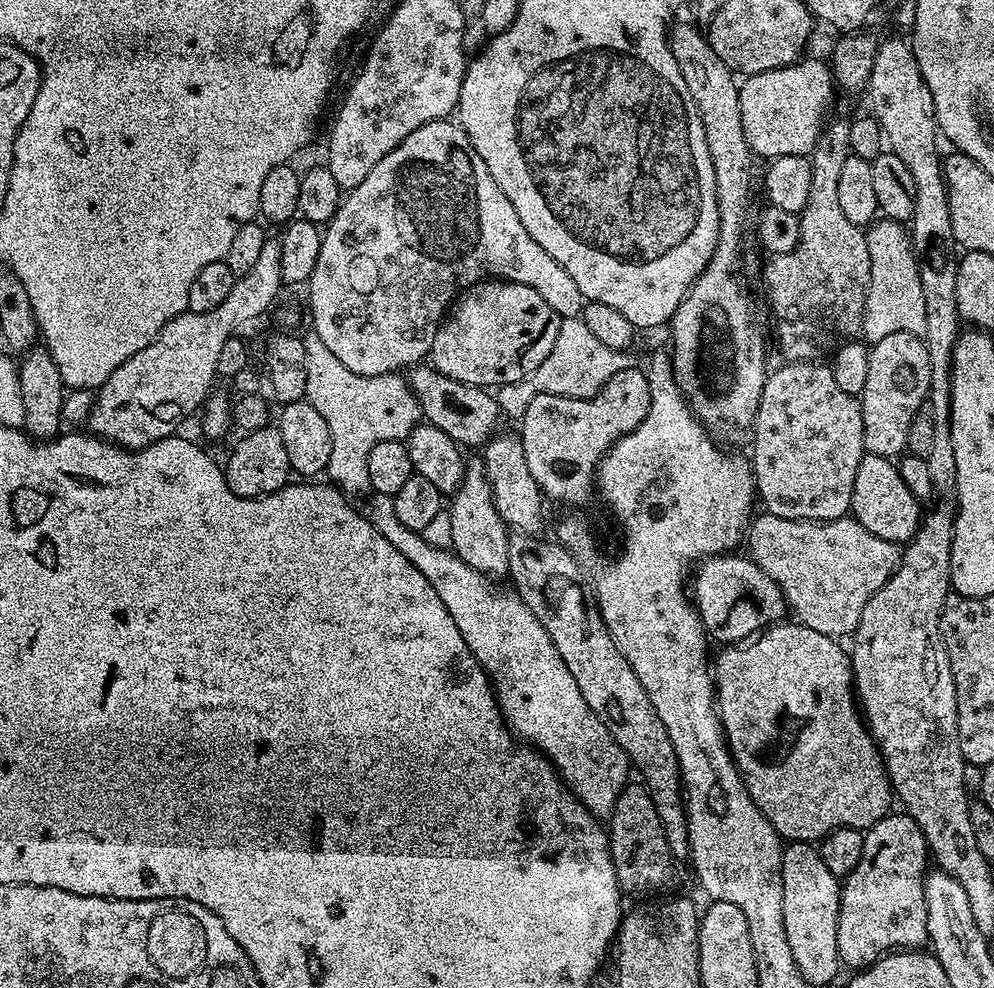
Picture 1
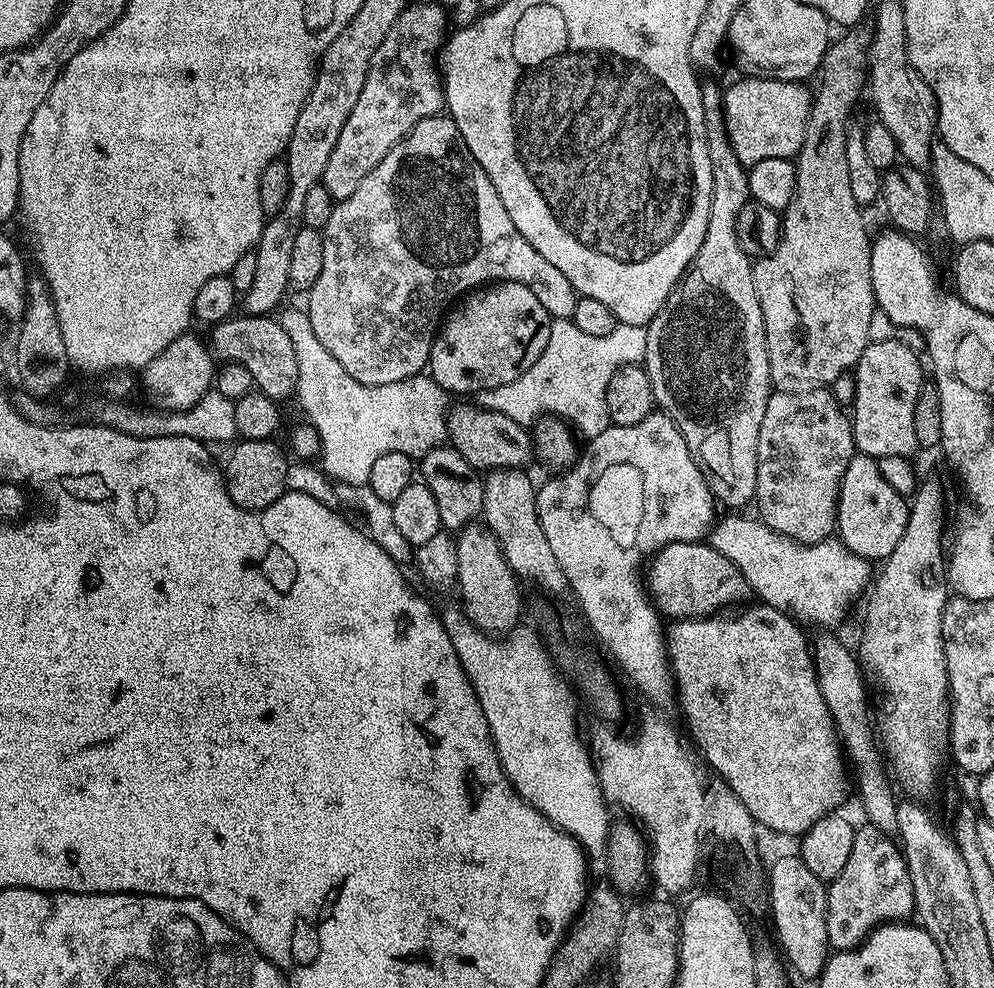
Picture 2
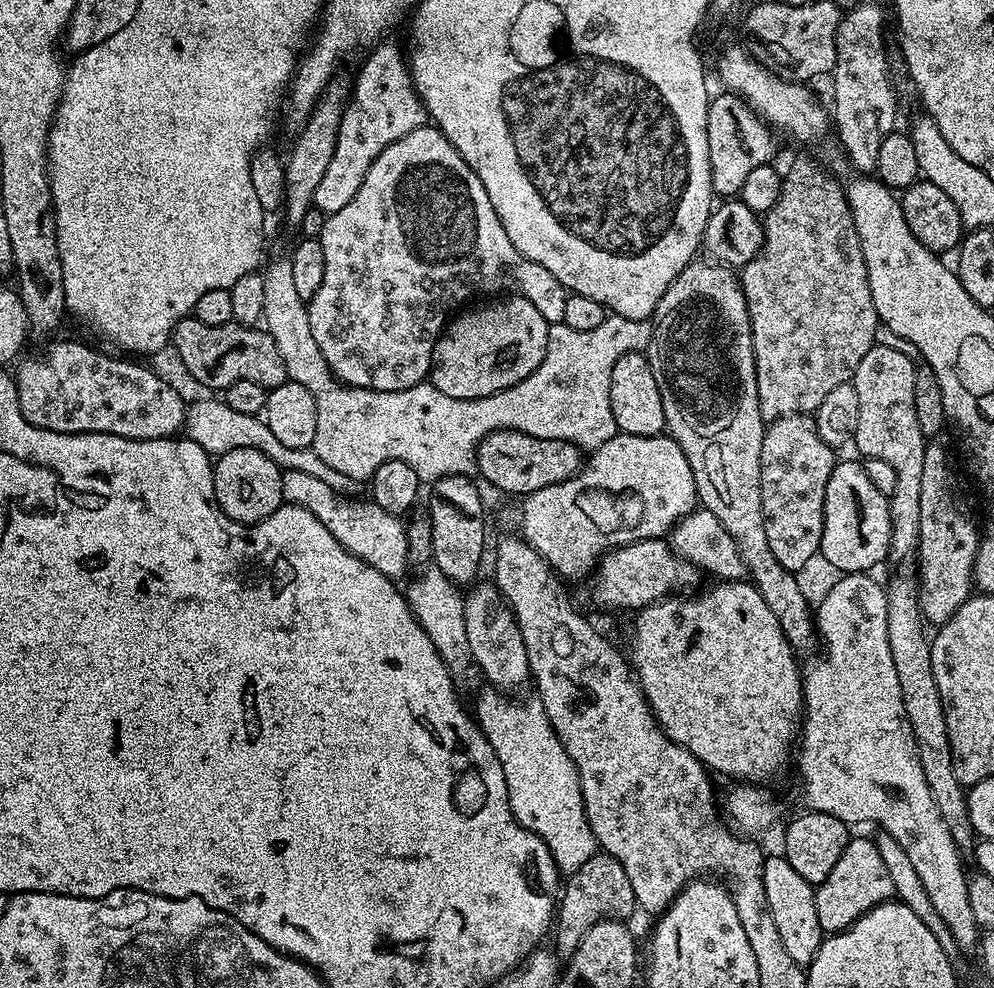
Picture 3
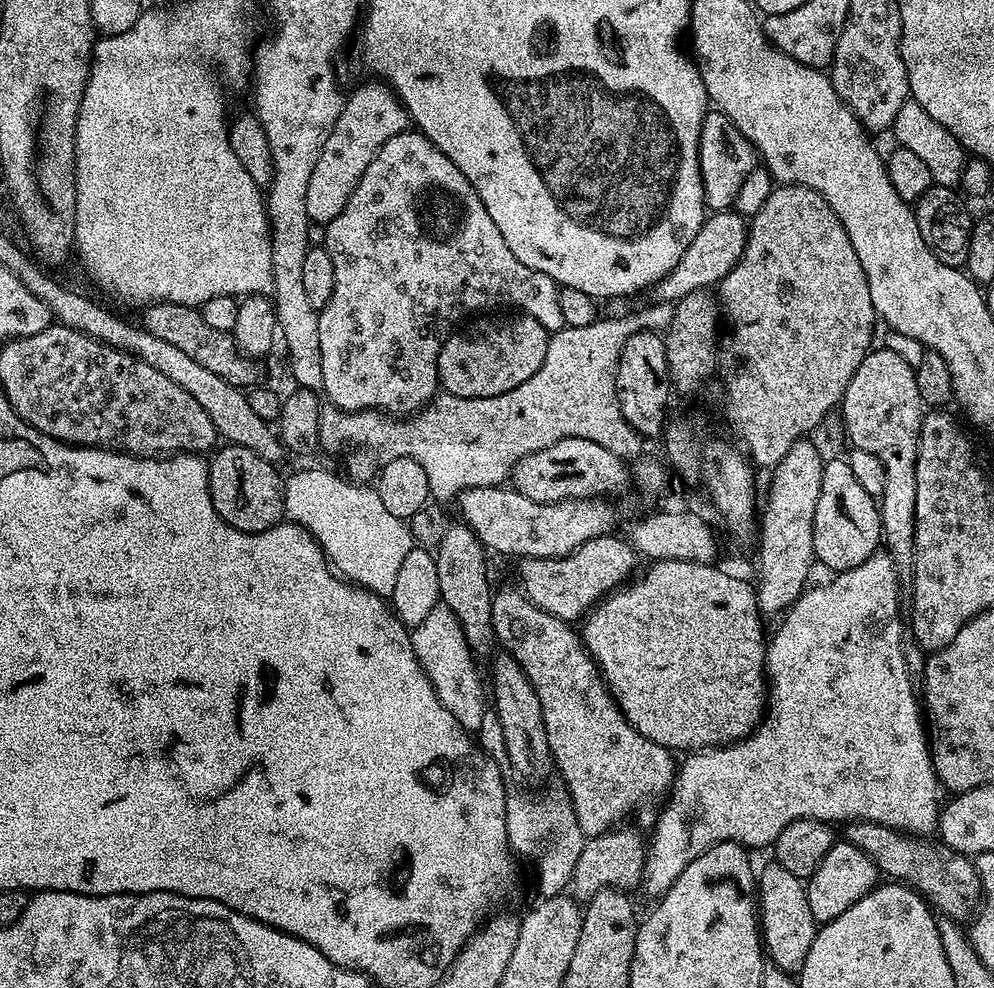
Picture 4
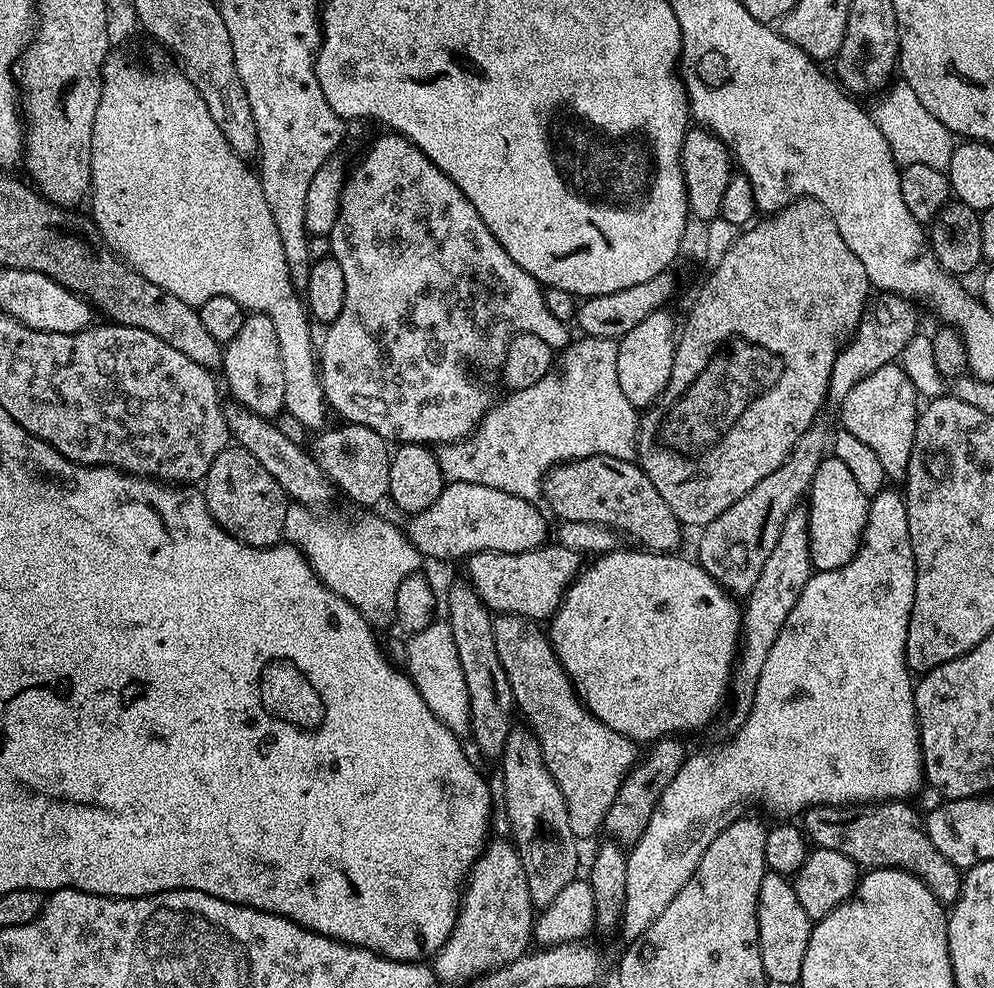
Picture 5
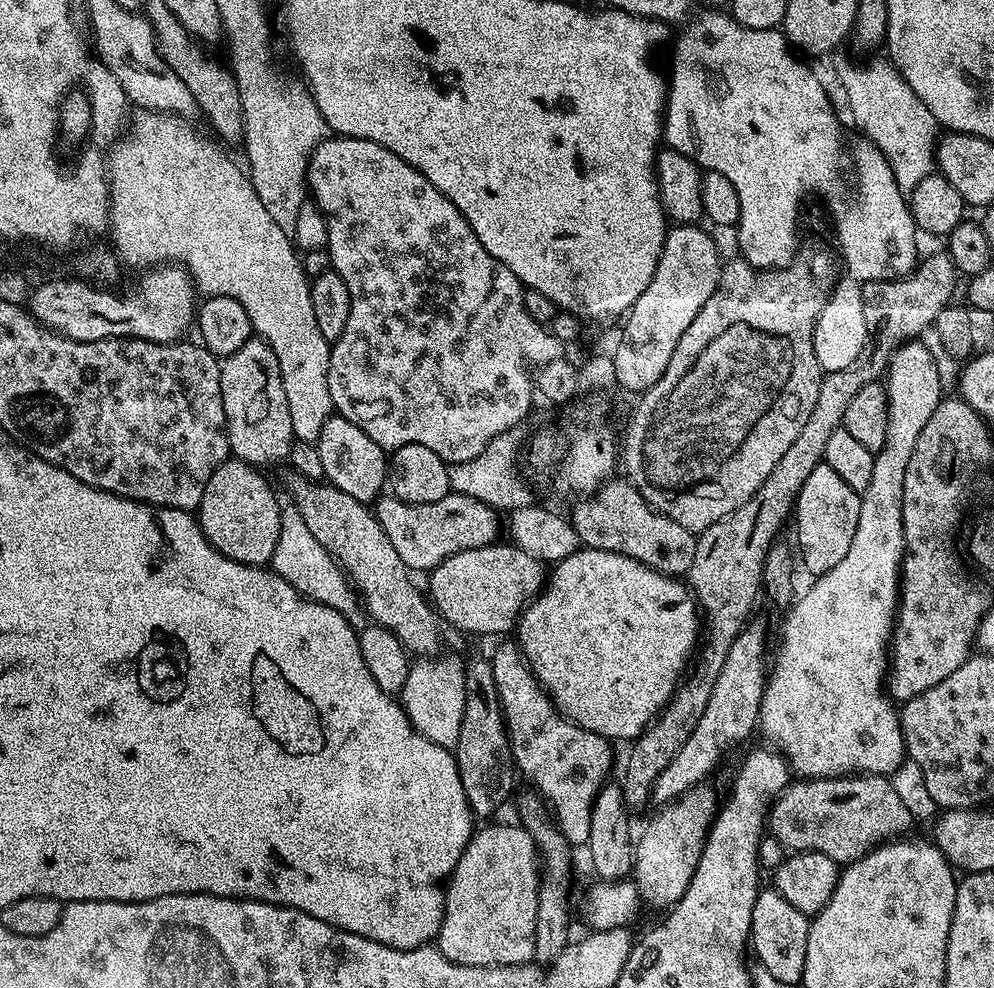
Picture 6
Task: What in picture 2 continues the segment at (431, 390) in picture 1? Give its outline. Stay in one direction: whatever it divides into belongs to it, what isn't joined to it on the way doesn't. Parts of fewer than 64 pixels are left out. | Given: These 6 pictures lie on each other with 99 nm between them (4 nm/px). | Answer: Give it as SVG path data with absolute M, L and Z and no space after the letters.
M472 404L453 407L446 416L446 434L451 447L459 450L472 468L487 474L497 470L520 470L528 466L524 464L533 463L534 440L525 425L514 422L514 418L506 418L506 414Z

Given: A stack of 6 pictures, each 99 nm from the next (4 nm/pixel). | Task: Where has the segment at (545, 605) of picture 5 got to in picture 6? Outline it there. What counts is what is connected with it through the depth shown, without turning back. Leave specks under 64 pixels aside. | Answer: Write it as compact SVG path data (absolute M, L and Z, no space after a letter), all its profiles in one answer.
M497 542L446 558L432 569L427 580L427 595L445 625L453 624L472 636L492 636L517 627L520 613L545 587L546 564L511 542Z

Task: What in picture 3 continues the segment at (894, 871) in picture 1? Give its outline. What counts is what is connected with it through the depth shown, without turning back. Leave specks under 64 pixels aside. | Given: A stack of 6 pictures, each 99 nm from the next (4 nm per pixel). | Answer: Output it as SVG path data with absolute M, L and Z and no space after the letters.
M853 835L846 850L838 858L830 874L820 884L815 885L816 897L814 910L818 910L818 926L821 933L841 932L850 927L863 914L876 904L884 904L893 899L894 893L890 882L890 873L886 871L886 862L878 854L875 839Z

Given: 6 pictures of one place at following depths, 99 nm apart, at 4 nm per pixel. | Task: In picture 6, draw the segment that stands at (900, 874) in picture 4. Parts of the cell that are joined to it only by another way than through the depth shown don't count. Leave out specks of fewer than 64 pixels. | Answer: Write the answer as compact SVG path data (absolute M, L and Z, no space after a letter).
M871 774L827 776L821 780L797 779L773 799L768 810L767 827L785 849L792 852L826 854L826 858L841 866L853 864L855 860L860 860L867 852L874 851L881 844L899 840L905 834L911 833L908 831L912 828L912 812L892 782L887 776Z

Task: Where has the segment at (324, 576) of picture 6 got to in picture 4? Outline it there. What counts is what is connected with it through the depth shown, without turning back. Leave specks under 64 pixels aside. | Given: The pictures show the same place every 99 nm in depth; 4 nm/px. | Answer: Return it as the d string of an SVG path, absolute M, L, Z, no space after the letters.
M304 468L284 480L284 515L291 523L301 524L316 539L329 564L343 579L376 596L388 598L394 590L402 560L414 546L412 532L405 521L394 518L394 514L382 506L382 498L378 498L375 487L355 483L343 480L326 468Z

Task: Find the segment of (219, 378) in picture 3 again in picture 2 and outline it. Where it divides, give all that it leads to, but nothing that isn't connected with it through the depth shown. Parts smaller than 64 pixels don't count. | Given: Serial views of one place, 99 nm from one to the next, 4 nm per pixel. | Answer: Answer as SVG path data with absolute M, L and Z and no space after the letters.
M237 315L223 320L211 329L212 345L210 351L217 361L229 364L241 364L250 372L254 385L270 399L283 402L296 391L298 382L298 364L294 358L294 344L286 330L282 330L279 319L271 315Z

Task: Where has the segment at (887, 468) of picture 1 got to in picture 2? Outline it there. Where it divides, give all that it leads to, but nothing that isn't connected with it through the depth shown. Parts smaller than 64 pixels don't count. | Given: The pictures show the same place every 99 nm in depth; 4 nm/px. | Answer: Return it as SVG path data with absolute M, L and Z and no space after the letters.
M857 454L853 456L850 466L846 466L846 474L842 474L840 493L836 503L838 539L854 554L858 554L858 558L869 562L883 562L888 559L890 554L894 554L894 546L898 546L898 541L902 539L902 530L906 530L906 522L908 521L909 507L909 501L900 496L898 490L891 489L890 484L882 478L876 460L871 456Z

